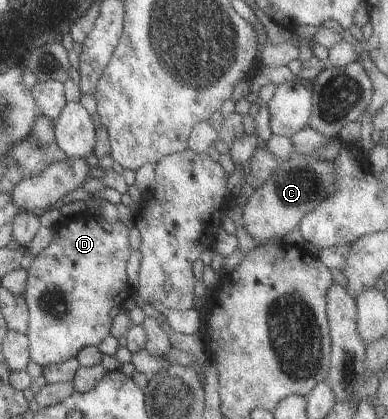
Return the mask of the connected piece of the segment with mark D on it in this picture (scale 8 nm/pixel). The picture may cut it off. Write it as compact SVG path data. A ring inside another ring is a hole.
M90 215L76 216L60 221L53 231L50 244L32 258L21 294L28 310L25 335L29 359L41 367L75 357L81 348L97 345L106 338L111 327L110 310L121 308L132 290L125 275L125 264L131 251L127 238L129 230L120 221L103 227Z

